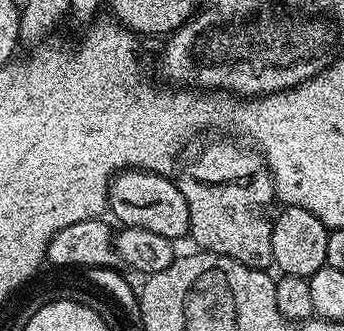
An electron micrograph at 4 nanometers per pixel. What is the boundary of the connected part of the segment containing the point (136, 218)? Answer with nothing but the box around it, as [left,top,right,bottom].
[108,171,190,241]

